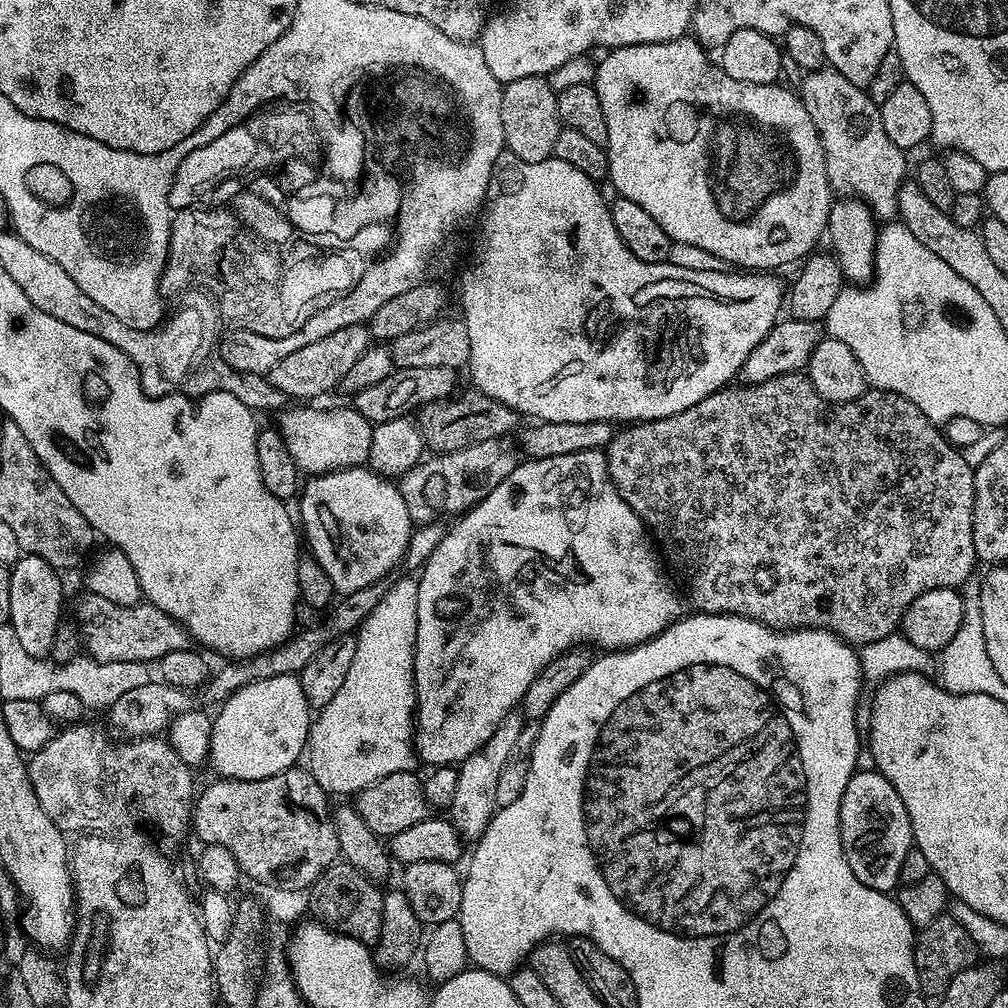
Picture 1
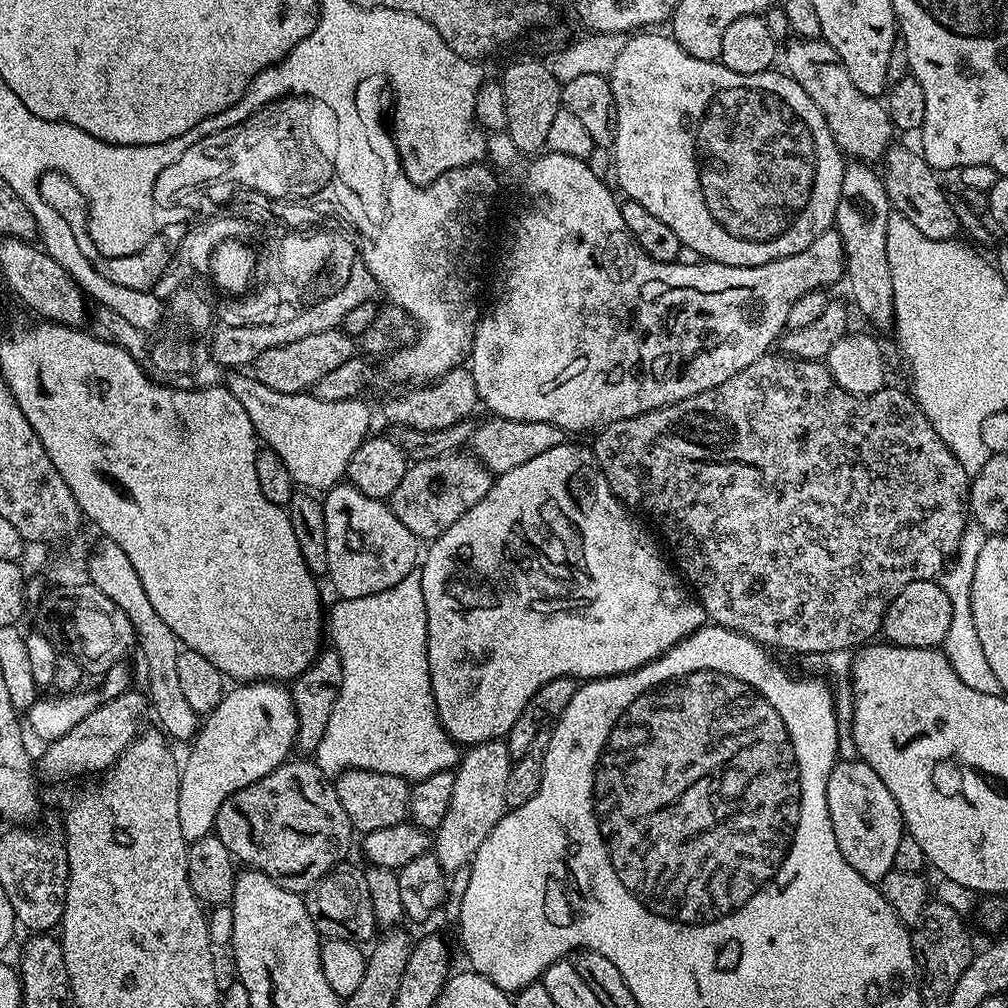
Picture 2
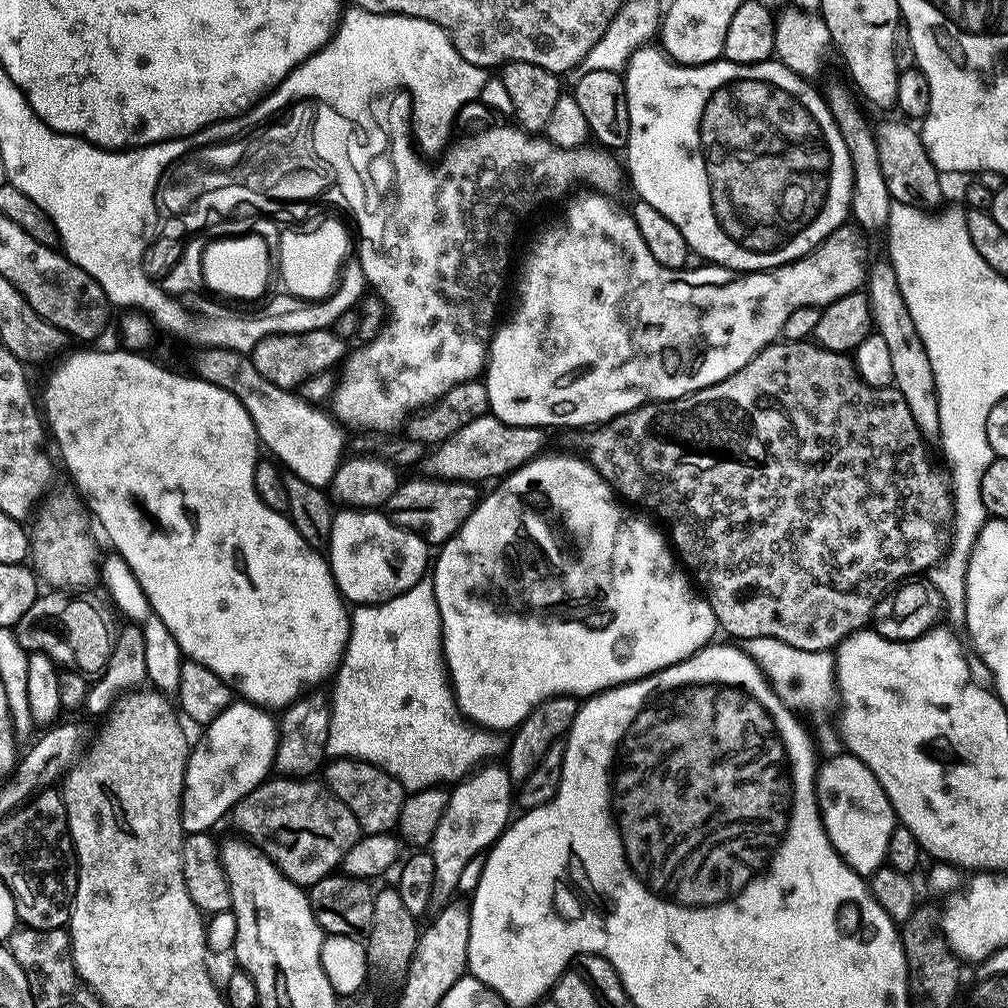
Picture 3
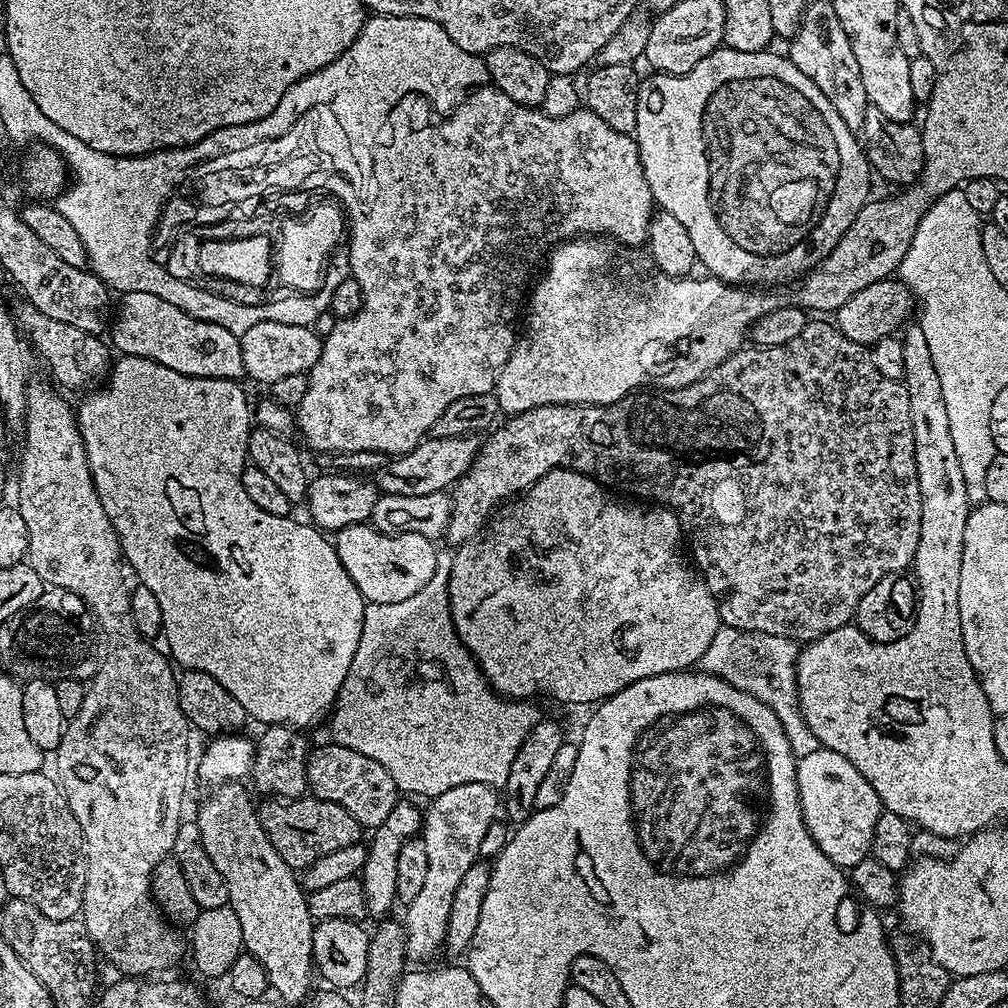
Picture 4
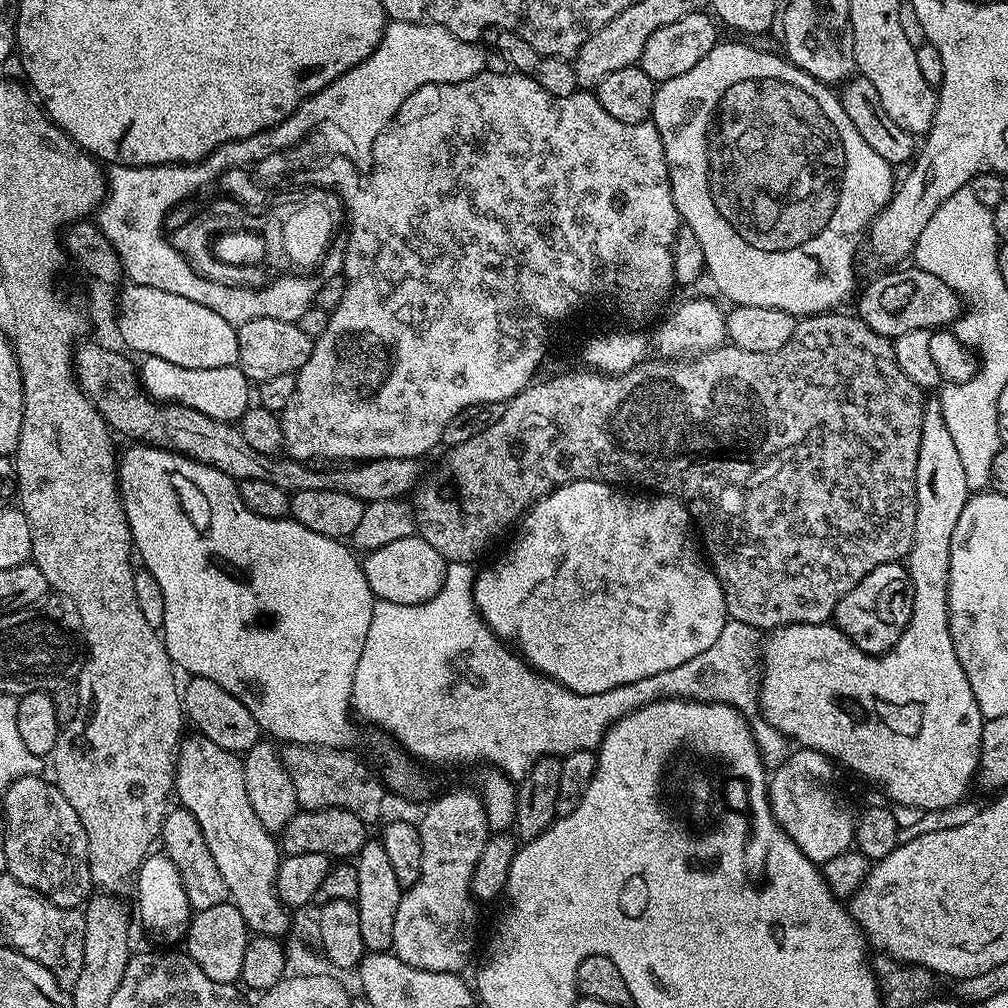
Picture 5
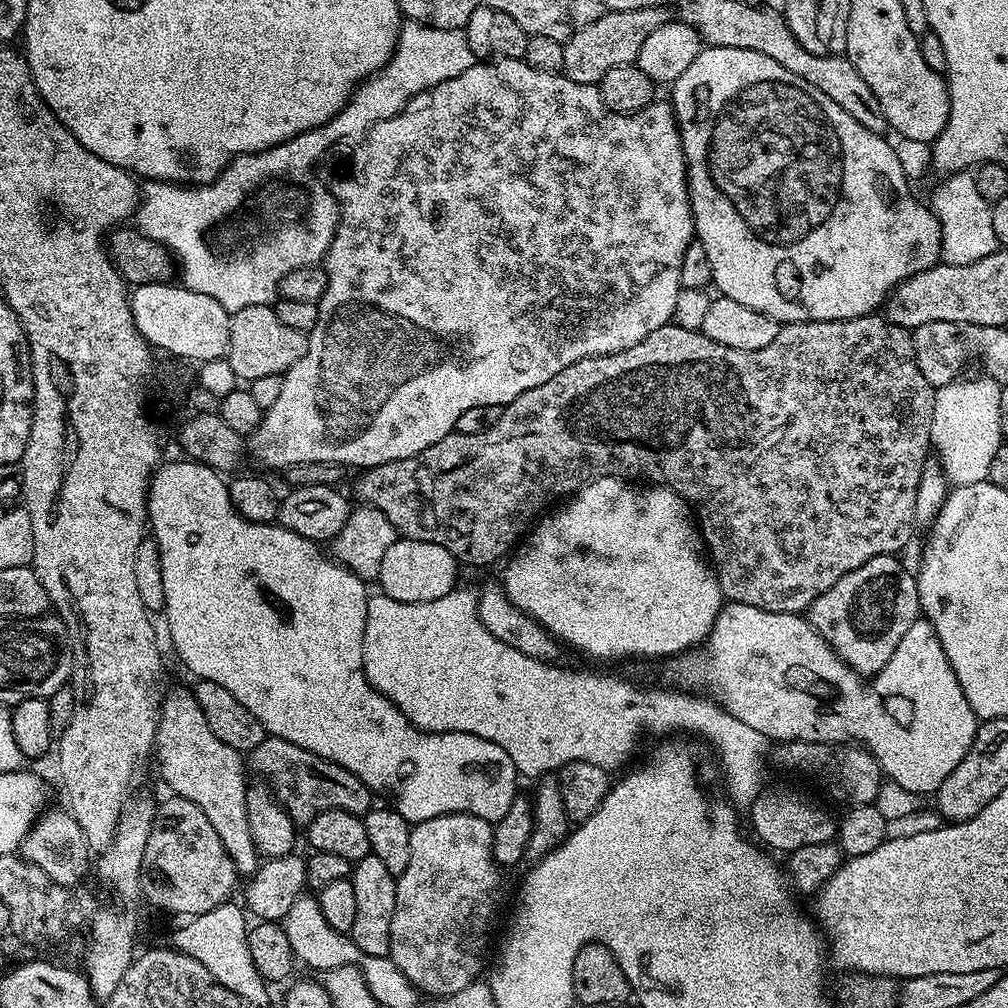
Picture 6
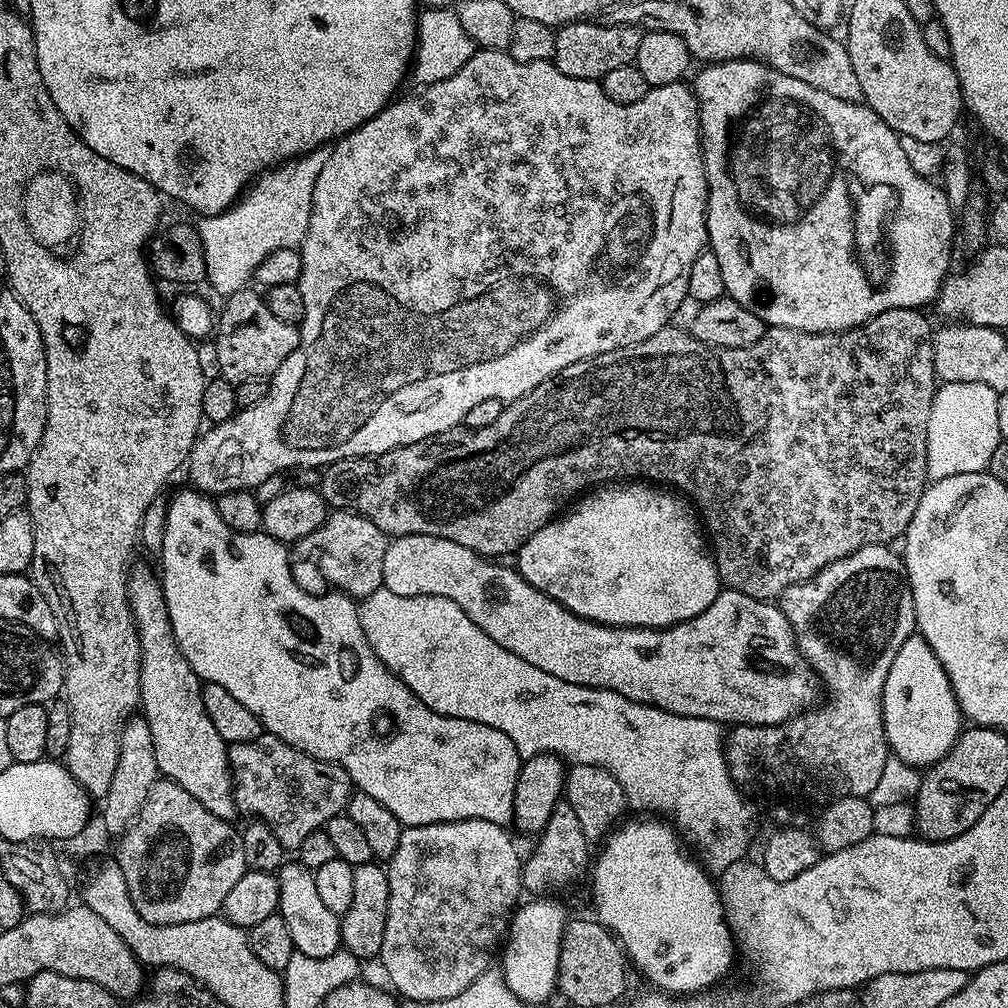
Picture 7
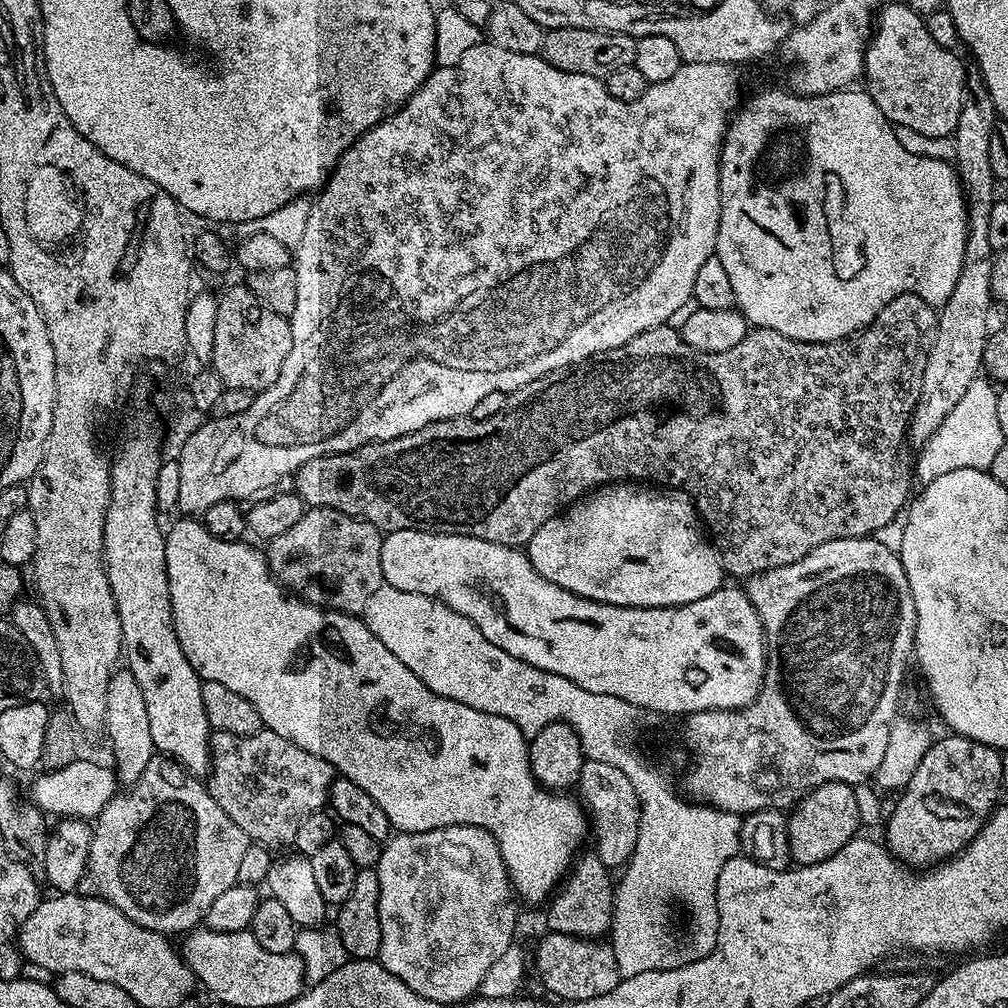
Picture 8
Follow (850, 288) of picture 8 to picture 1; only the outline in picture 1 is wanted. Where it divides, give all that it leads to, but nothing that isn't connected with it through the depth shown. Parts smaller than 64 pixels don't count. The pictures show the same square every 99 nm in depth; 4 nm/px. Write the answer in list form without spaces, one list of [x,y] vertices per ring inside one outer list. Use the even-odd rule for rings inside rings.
[[[681,38],[678,40],[667,40],[661,44],[631,44],[625,48],[613,48],[607,53],[608,56],[604,61],[595,65],[595,81],[594,87],[598,94],[598,102],[602,102],[602,114],[606,114],[606,134],[608,135],[608,143],[606,151],[608,154],[608,174],[607,179],[612,180],[612,184],[617,188],[619,195],[623,199],[630,202],[638,202],[638,206],[642,206],[642,210],[646,210],[646,214],[650,214],[650,218],[654,218],[654,222],[658,222],[658,226],[662,226],[662,230],[666,230],[666,234],[673,241],[685,243],[687,245],[698,246],[701,250],[709,251],[710,254],[716,255],[725,265],[735,266],[740,270],[780,270],[783,264],[795,265],[797,262],[803,261],[805,257],[813,251],[812,248],[816,244],[816,239],[825,235],[828,227],[828,215],[834,203],[834,193],[828,175],[826,174],[826,158],[822,150],[822,142],[818,138],[818,130],[814,130],[814,122],[810,122],[810,114],[806,114],[806,106],[800,101],[799,95],[795,91],[792,92],[788,88],[783,88],[783,83],[775,84],[755,84],[754,82],[738,82],[738,78],[730,78],[730,74],[726,74],[720,69],[719,63],[708,61],[709,53],[705,51],[699,40],[695,38]]]

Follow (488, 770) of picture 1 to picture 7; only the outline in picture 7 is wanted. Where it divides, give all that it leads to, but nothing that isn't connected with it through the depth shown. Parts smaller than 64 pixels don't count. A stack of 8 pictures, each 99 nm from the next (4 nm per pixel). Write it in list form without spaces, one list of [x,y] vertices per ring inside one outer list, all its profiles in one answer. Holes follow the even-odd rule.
[[[455,820],[445,824],[427,824],[426,826],[405,827],[398,838],[398,846],[394,854],[386,861],[386,871],[390,882],[390,902],[388,903],[388,917],[386,918],[386,934],[382,937],[382,950],[378,957],[378,964],[384,967],[391,987],[405,1001],[442,1002],[443,999],[453,998],[461,994],[480,974],[493,963],[492,951],[501,947],[508,931],[513,912],[518,907],[520,892],[522,893],[522,855],[512,841],[509,829],[502,824],[486,822],[485,820]]]

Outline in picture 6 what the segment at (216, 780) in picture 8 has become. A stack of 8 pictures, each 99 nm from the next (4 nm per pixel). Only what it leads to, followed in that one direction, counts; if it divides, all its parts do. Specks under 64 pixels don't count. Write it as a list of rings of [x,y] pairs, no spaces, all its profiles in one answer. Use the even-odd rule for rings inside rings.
[[[268,736],[263,740],[263,742],[261,742],[261,744],[259,744],[258,746],[254,746],[254,750],[247,753],[246,764],[247,767],[251,769],[251,771],[253,768],[253,770],[256,771],[258,775],[260,775],[257,777],[259,777],[259,779],[263,781],[263,783],[267,784],[268,787],[272,789],[272,793],[274,793],[277,800],[279,800],[280,805],[282,805],[282,807],[287,810],[292,821],[294,821],[298,826],[307,826],[308,823],[310,823],[310,821],[314,819],[314,817],[316,817],[318,814],[322,814],[326,810],[346,810],[350,814],[354,814],[355,816],[363,818],[368,812],[368,809],[373,807],[374,804],[373,792],[371,792],[368,787],[366,787],[366,785],[357,778],[357,776],[355,776],[354,774],[350,774],[350,770],[346,770],[340,764],[330,762],[329,760],[327,760],[326,758],[322,758],[318,754],[310,754],[310,750],[302,750],[302,746],[294,746],[294,742],[286,742],[280,736]]]

